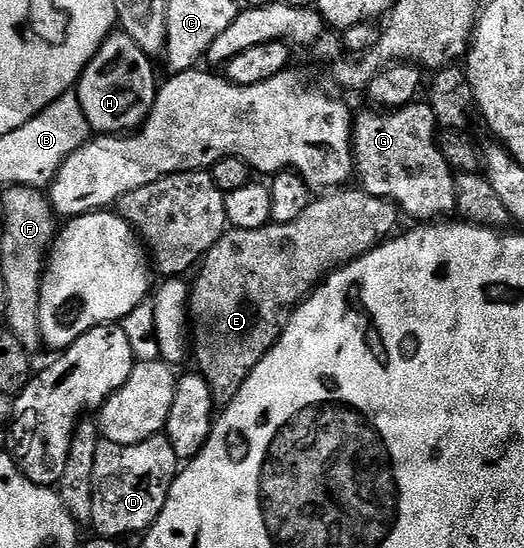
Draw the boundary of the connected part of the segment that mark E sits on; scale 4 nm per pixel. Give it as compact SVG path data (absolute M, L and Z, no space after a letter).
M346 185L311 198L308 209L304 209L296 221L272 221L260 229L227 230L202 260L190 289L192 359L198 362L197 374L208 381L215 404L234 402L252 369L256 369L256 365L260 365L263 357L277 345L295 309L326 276L374 251L399 230L397 205L389 199L369 195L364 189L353 191L352 188Z

